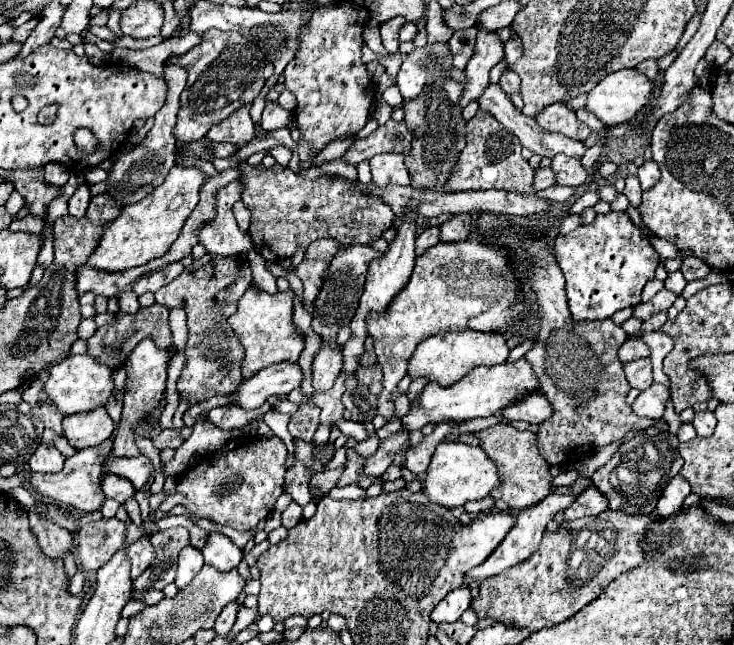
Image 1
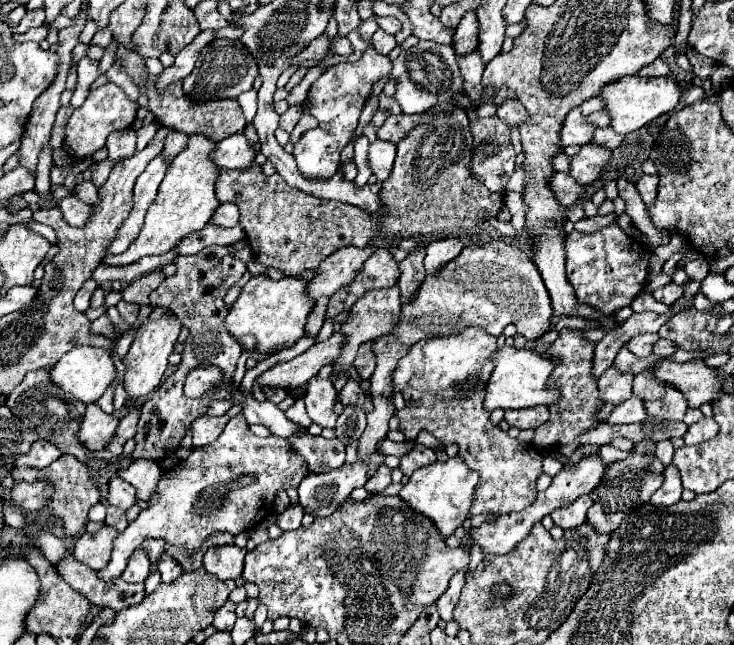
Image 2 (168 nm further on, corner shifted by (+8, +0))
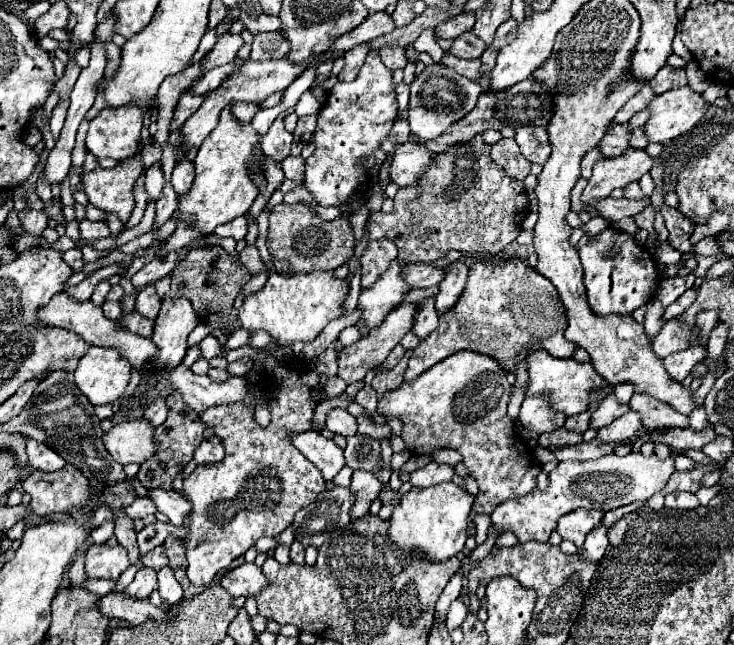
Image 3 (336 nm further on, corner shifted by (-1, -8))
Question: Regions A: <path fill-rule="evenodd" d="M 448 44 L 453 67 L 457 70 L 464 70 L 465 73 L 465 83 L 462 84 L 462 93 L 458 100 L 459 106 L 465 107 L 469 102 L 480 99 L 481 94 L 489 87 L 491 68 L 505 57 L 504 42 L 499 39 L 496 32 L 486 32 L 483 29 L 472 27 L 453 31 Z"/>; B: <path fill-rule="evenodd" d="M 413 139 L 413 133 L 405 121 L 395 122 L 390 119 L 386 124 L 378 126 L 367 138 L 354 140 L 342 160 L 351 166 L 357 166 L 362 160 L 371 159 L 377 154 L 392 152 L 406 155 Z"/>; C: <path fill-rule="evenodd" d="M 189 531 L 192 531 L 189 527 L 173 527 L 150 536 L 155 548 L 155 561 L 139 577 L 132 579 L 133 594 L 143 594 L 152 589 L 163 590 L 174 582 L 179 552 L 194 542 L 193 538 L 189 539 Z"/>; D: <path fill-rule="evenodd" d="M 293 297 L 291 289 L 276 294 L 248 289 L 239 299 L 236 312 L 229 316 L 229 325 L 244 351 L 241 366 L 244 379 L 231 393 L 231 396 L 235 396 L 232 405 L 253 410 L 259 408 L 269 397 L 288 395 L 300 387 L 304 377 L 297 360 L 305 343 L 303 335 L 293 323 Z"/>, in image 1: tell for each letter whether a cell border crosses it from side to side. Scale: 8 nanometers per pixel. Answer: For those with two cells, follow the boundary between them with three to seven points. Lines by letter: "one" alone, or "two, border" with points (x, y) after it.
A: two, border (478, 29), (475, 34), (473, 53), (465, 64), (464, 69)
B: one
C: one
D: two, border (296, 363), (275, 363), (260, 369), (255, 374), (244, 379)

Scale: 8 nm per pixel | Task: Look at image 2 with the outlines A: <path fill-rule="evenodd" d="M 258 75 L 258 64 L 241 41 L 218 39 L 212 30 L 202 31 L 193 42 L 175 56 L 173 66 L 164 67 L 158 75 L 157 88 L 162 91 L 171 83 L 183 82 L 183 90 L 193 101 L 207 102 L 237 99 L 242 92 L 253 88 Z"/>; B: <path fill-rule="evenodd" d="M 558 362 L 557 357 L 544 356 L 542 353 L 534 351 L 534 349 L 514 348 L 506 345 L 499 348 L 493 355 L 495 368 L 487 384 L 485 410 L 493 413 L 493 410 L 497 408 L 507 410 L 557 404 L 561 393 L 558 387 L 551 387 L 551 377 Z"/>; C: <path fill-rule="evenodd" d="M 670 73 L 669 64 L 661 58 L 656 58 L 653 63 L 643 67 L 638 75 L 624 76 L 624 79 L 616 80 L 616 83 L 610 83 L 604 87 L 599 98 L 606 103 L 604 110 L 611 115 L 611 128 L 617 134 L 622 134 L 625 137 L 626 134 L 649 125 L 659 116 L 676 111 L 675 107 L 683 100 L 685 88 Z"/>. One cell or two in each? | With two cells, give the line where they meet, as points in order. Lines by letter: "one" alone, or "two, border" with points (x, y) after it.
A: two, border (217, 38), (200, 52), (193, 69), (182, 81)
B: one
C: two, border (670, 74), (660, 76), (638, 75)

